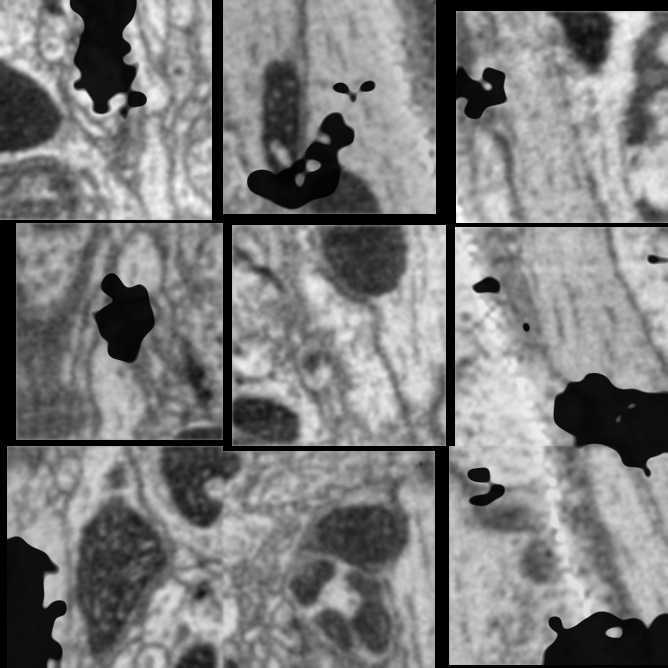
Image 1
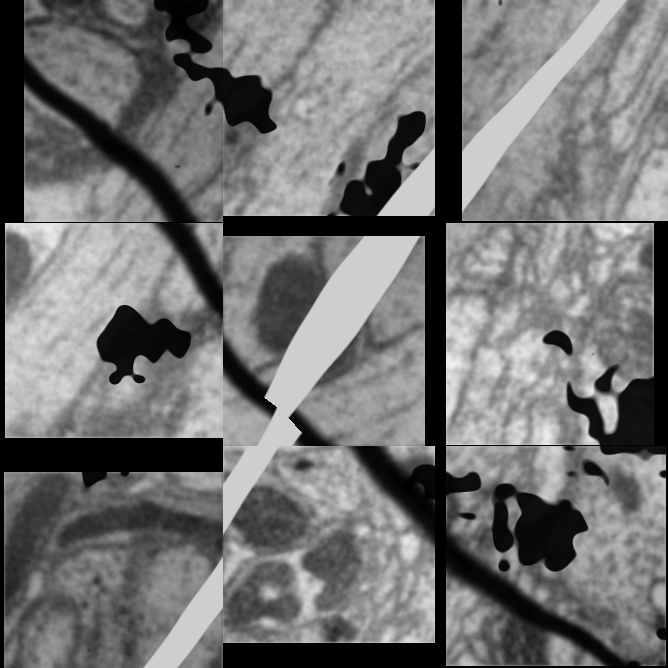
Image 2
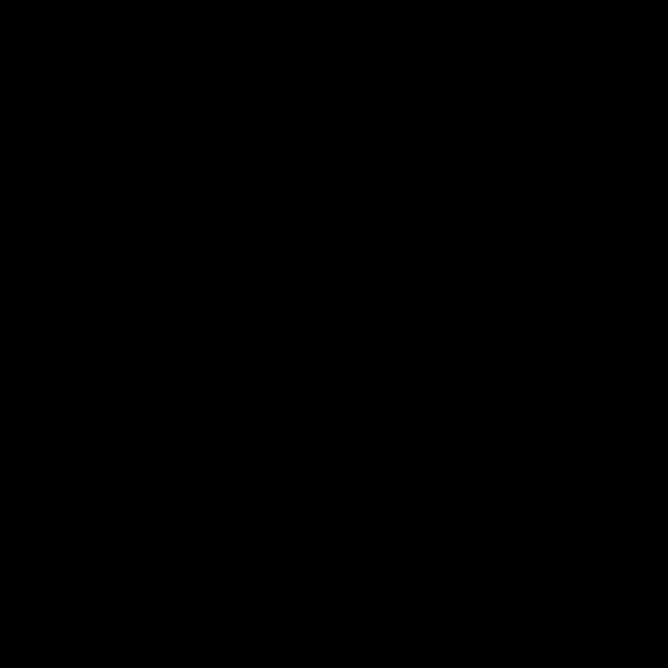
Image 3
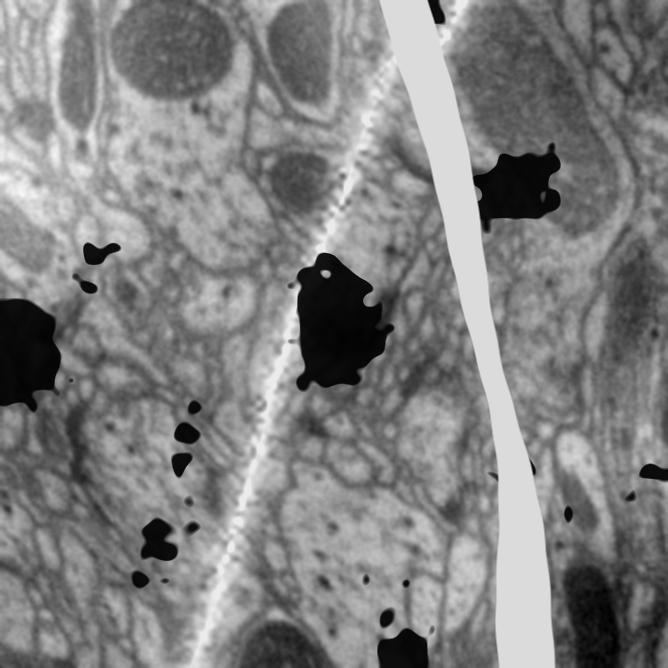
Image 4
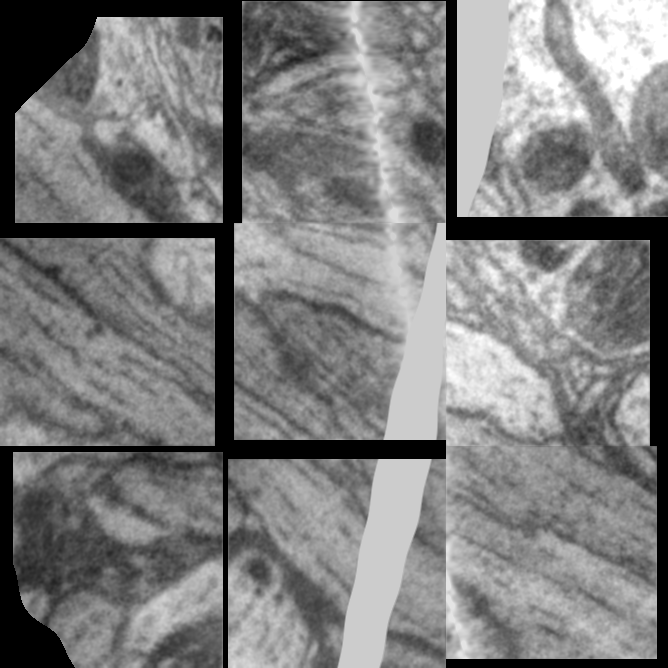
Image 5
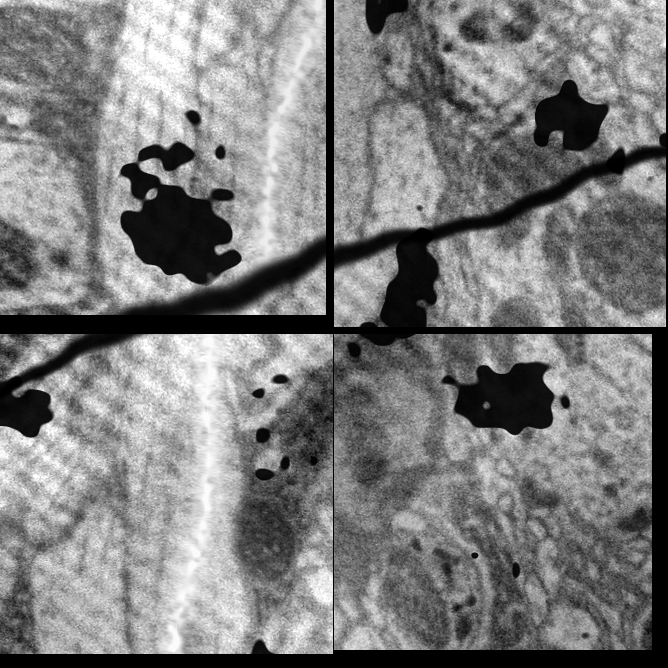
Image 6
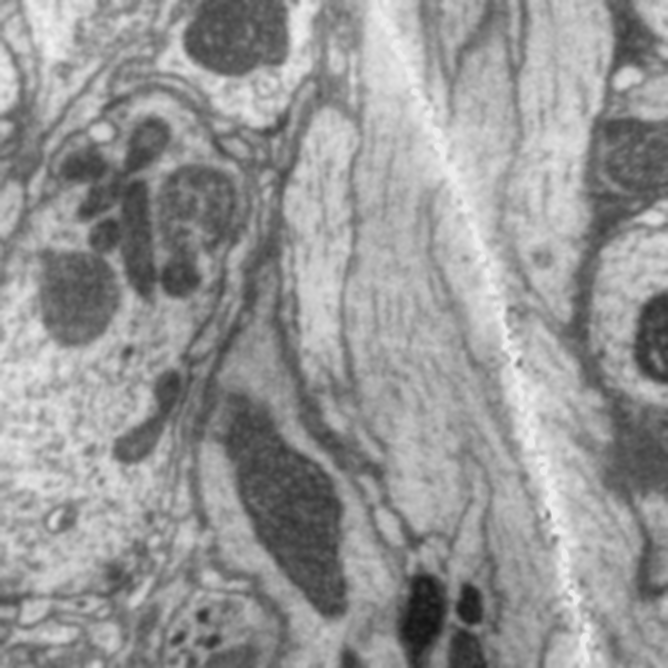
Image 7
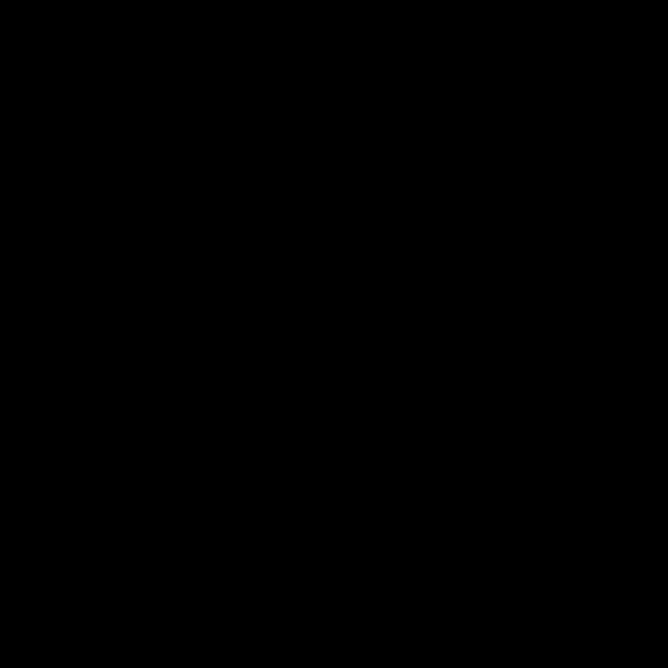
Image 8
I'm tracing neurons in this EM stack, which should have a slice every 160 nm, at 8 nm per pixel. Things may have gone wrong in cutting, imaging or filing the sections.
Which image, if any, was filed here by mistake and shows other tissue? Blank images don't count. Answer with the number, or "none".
4

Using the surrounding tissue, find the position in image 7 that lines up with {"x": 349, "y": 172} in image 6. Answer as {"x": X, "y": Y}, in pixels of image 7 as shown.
{"x": 368, "y": 216}

